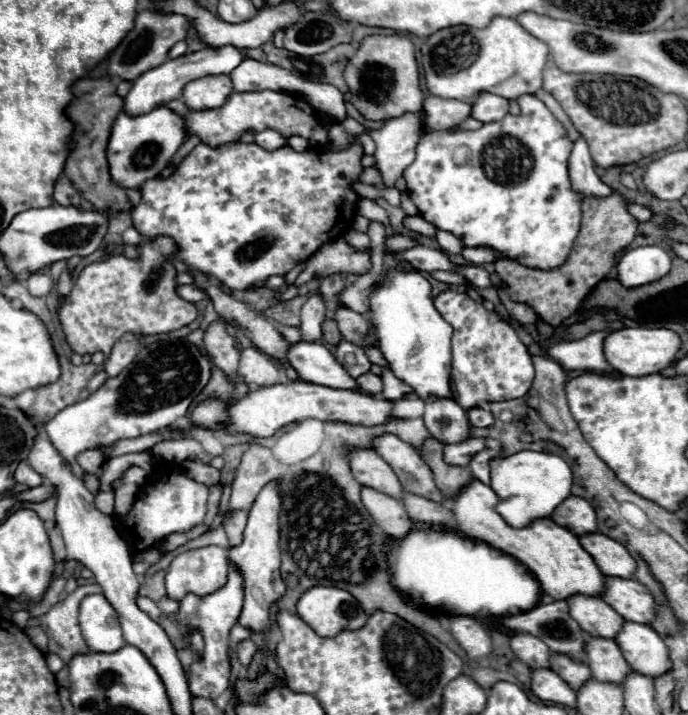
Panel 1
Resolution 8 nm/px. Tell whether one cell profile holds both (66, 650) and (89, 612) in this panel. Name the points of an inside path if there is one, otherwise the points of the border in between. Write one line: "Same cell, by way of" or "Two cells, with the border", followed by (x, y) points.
Two cells, with the border (91, 652), (81, 632), (79, 606), (84, 597), (91, 594), (103, 594)

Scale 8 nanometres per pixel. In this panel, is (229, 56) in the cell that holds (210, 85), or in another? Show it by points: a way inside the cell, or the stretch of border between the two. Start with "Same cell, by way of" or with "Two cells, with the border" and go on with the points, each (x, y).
Two cells, with the border (180, 99), (183, 95), (183, 88), (188, 83), (190, 83), (190, 81), (194, 81), (194, 79), (199, 79), (205, 77), (206, 75), (229, 75)

